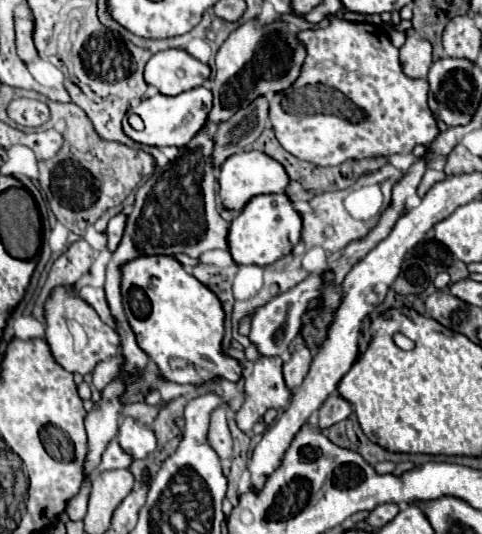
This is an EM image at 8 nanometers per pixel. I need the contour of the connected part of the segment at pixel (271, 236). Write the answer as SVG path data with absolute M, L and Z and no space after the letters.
M285 193L277 195L257 195L249 199L243 211L229 225L229 253L237 265L273 265L283 255L291 253L291 249L299 243L301 237L301 215L293 209L289 197Z

